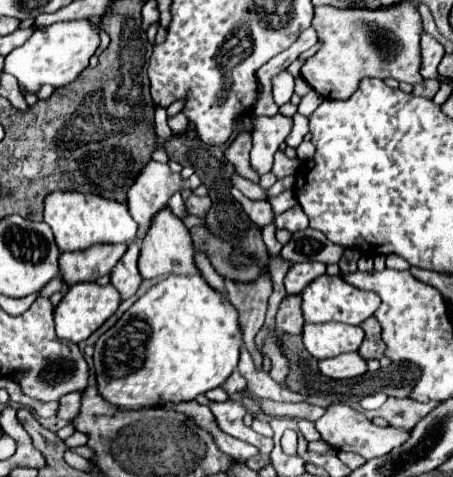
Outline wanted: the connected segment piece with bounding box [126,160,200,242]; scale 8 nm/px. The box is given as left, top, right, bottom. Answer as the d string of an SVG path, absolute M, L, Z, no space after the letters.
M150 160L140 174L134 178L134 184L128 188L126 192L126 204L130 208L130 216L138 222L138 236L136 240L140 242L150 224L152 218L158 214L158 210L162 210L168 204L168 198L176 192L176 190L184 190L184 188L198 188L200 180L196 174L192 174L188 180L180 180L178 174L174 174L168 164L160 164Z

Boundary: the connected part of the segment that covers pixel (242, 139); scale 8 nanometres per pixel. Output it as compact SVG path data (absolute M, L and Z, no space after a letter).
M240 134L236 136L234 142L228 144L226 148L226 160L230 160L242 178L246 178L253 183L258 184L259 175L252 169L250 164L250 146L252 146L252 136L250 134Z

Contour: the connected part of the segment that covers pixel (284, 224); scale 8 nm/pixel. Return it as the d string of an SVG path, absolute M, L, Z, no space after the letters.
M300 206L284 212L284 214L278 214L276 220L274 220L276 228L284 228L284 230L290 230L290 232L298 232L298 230L304 230L308 228L308 218L306 214L302 212Z

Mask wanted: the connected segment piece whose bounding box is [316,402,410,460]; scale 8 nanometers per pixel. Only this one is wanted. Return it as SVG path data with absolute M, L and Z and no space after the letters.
M336 402L336 404L332 404L332 406L326 408L324 416L316 420L316 430L322 434L322 438L324 438L330 446L334 446L334 448L338 448L338 450L344 450L344 452L356 452L356 454L364 456L366 460L388 454L388 452L394 450L396 446L404 444L406 438L410 436L410 432L398 430L398 428L392 428L392 426L380 428L380 426L376 426L372 420L368 420L362 412L350 408L350 406L342 404L342 402Z

